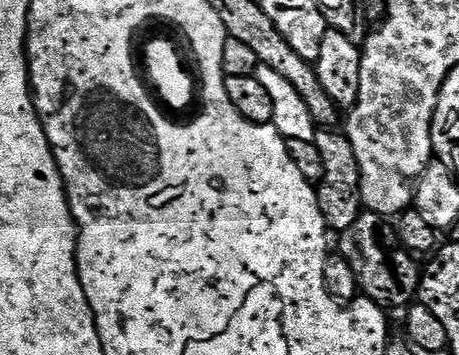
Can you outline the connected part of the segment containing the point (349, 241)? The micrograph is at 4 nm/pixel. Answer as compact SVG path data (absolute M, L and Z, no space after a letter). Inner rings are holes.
M362 211L351 227L340 230L339 237L339 256L347 259L351 271L355 271L357 288L368 300L392 311L404 310L416 298L417 289L421 285L422 266L417 266L418 258L414 254L401 247L397 232L386 218Z

